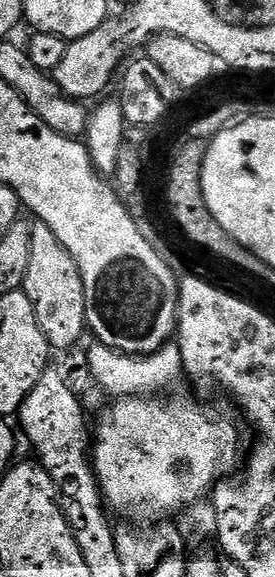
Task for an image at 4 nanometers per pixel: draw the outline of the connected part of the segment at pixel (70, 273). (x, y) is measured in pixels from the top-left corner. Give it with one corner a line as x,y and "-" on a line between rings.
36,223
33,227
33,254
29,262
29,274
25,278
22,292
33,302
37,322
51,344
52,349
71,348
83,332
88,331
85,314
85,286
81,278
79,263
71,257
69,250
61,246
57,234
49,226

